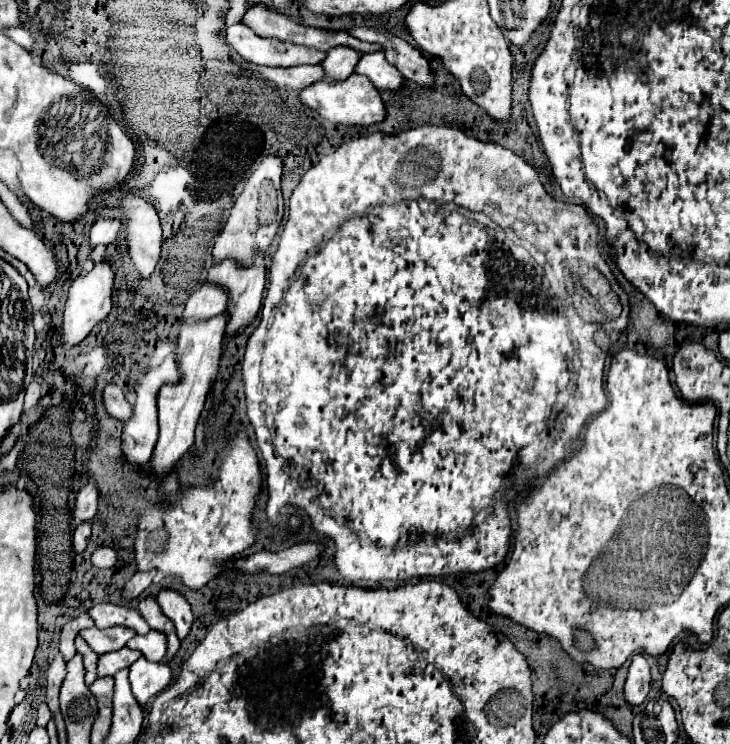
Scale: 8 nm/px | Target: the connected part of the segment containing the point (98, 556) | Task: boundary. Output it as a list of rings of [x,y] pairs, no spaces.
[[[102,546],[102,548],[96,548],[92,552],[92,564],[100,570],[106,570],[106,568],[114,568],[118,562],[118,552],[116,548],[110,548],[110,546]]]

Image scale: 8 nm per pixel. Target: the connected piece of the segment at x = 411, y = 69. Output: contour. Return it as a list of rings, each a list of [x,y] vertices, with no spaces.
[[[354,26],[348,32],[352,36],[358,36],[364,42],[376,42],[376,44],[380,42],[384,46],[386,60],[390,64],[394,64],[404,78],[418,82],[422,86],[432,86],[434,76],[432,76],[432,70],[430,70],[430,62],[426,60],[426,56],[418,48],[410,46],[406,40],[390,34],[382,26],[376,26],[376,28]]]

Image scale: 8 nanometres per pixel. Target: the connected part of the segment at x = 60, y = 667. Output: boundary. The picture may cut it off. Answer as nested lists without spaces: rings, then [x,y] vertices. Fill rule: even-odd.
[[[58,654],[48,668],[48,686],[46,686],[46,704],[52,710],[56,726],[60,726],[60,720],[64,720],[58,704],[58,692],[60,692],[60,684],[64,682],[64,676],[66,676],[66,660],[62,654]]]

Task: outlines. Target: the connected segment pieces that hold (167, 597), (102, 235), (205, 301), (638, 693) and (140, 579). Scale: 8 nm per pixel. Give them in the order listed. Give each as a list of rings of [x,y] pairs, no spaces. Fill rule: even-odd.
[[[162,588],[158,594],[158,602],[160,602],[162,612],[176,624],[176,632],[178,632],[180,640],[184,640],[192,626],[192,618],[194,618],[188,600],[178,590]]]
[[[100,218],[90,230],[90,244],[112,244],[120,232],[122,220],[120,218]]]
[[[202,284],[202,288],[188,298],[182,318],[184,322],[210,320],[212,316],[220,316],[220,312],[226,312],[226,306],[228,306],[228,294],[220,286]]]
[[[634,654],[630,670],[628,670],[628,680],[624,686],[626,700],[632,706],[638,706],[646,700],[648,690],[650,690],[650,666],[648,666],[644,654]]]
[[[136,572],[136,574],[124,584],[122,596],[124,596],[126,600],[132,600],[132,598],[140,596],[140,594],[152,584],[152,578],[154,578],[154,572]]]

